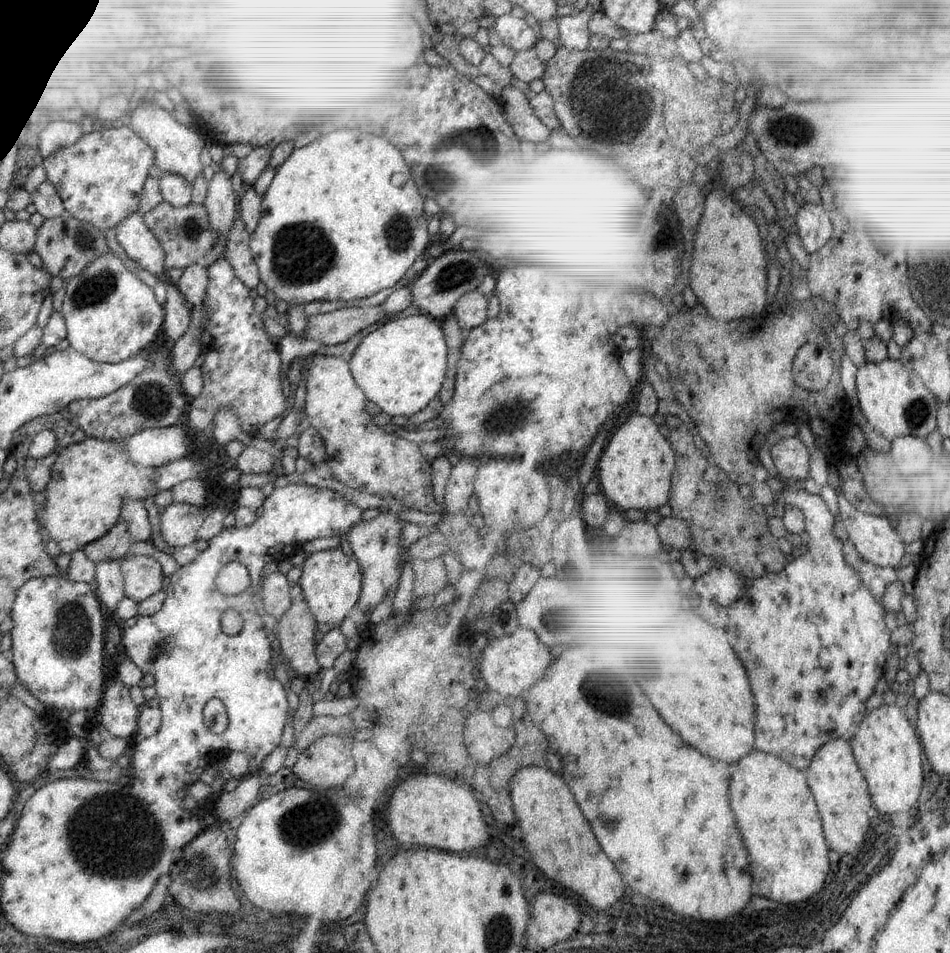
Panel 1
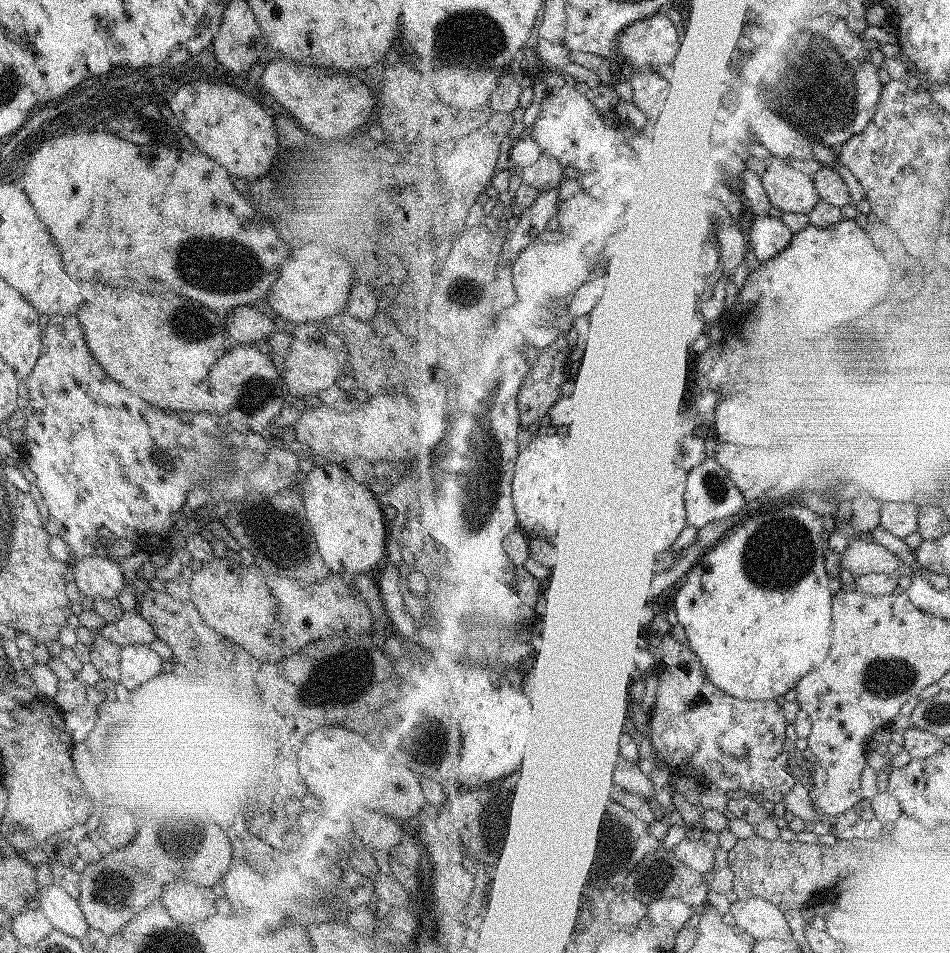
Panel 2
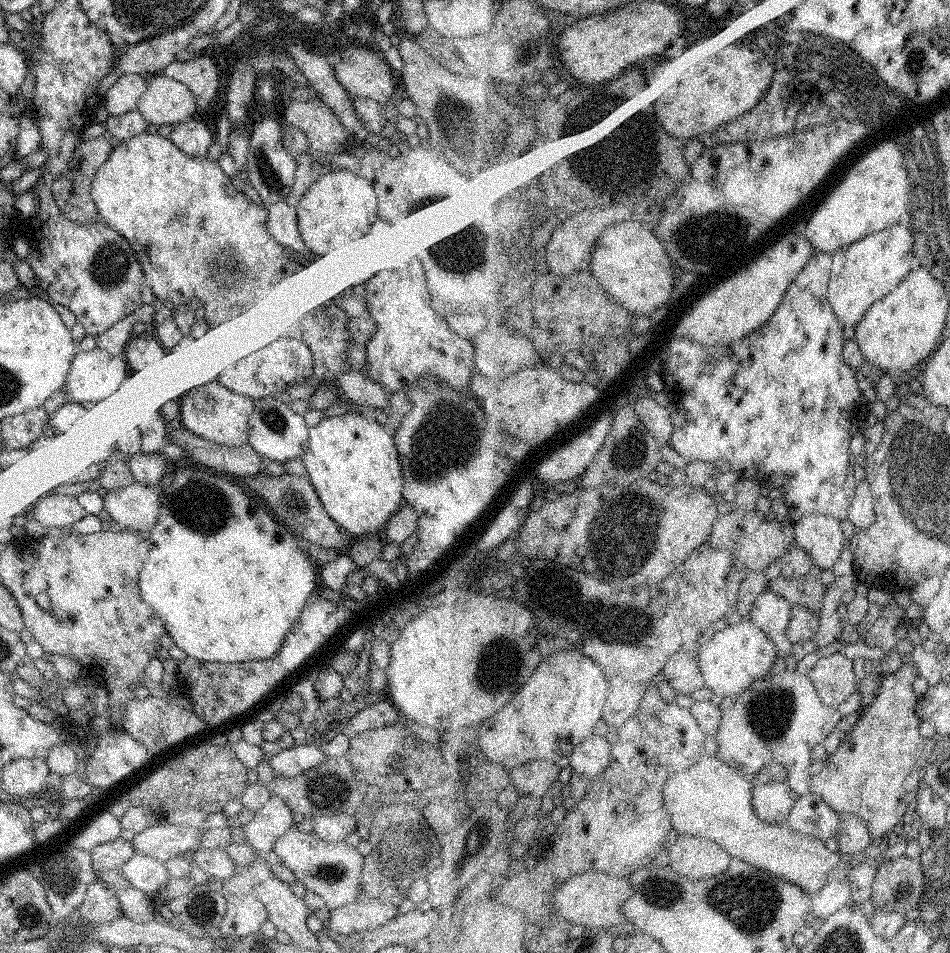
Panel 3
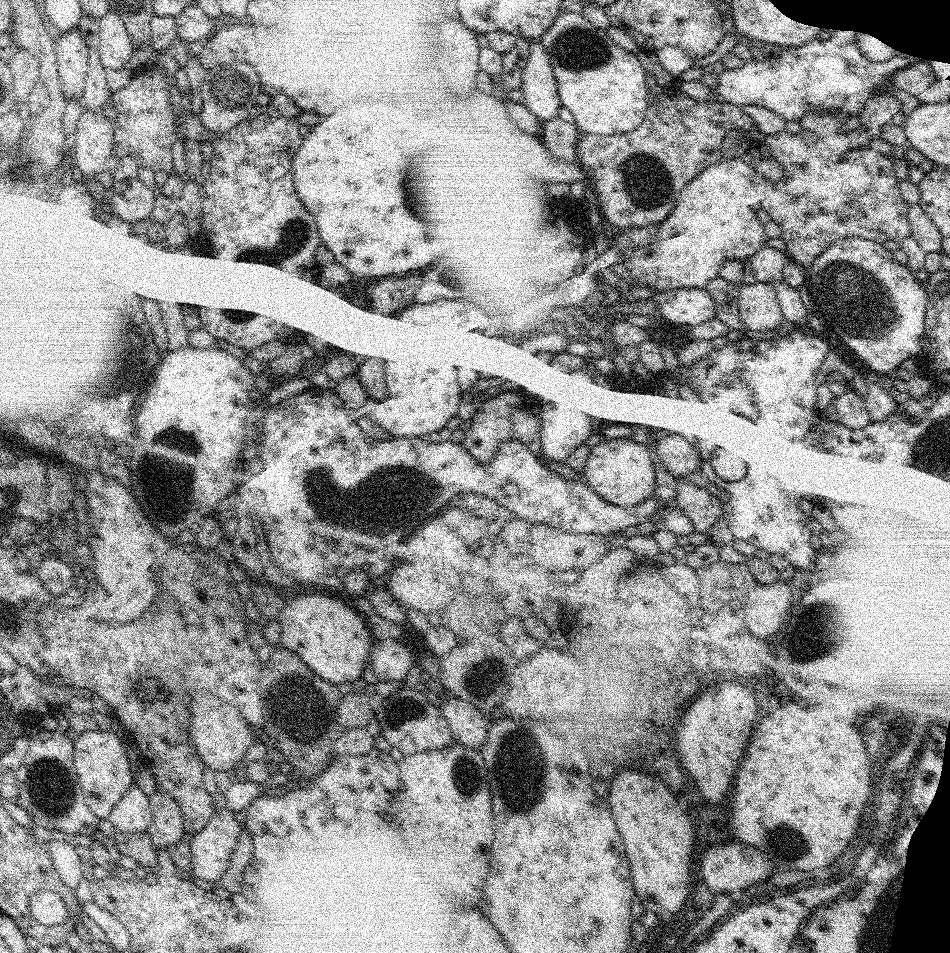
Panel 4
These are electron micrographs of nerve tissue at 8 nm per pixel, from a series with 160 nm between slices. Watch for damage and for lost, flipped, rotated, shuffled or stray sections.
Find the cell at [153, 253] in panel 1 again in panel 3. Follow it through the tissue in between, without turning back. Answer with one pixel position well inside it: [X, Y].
[92, 376]

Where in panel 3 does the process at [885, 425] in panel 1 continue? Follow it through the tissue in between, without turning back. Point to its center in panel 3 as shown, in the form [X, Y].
[747, 651]

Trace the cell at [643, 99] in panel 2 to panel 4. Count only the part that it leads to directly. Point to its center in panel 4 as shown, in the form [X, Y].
[851, 409]

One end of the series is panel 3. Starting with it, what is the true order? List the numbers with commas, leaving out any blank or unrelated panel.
3, 2, 4, 1

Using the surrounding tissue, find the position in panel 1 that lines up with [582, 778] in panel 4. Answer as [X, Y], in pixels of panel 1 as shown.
[573, 754]

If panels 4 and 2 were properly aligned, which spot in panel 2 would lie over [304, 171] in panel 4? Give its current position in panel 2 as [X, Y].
[752, 685]

